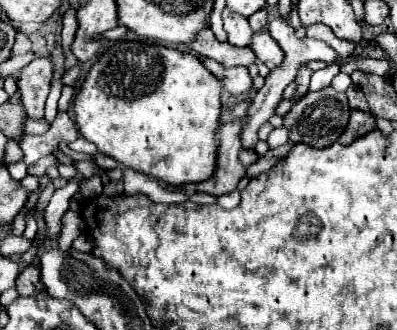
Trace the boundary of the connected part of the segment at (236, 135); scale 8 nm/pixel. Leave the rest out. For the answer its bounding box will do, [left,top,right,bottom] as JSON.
[198,121,246,197]

